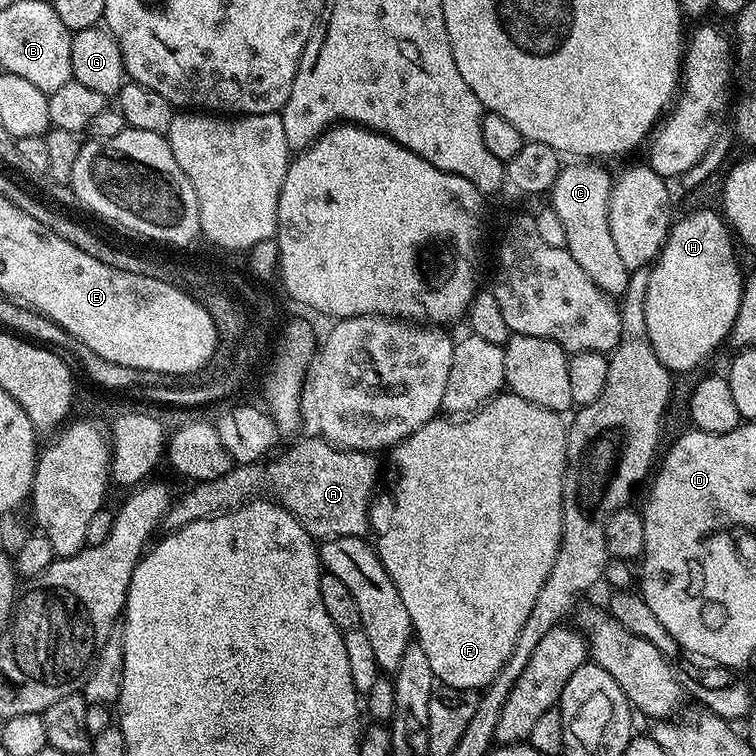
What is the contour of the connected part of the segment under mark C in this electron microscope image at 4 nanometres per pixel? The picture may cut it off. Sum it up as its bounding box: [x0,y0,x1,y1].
[550,162,629,298]

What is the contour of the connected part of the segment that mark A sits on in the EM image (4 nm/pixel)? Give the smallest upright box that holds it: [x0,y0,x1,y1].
[163,434,376,542]

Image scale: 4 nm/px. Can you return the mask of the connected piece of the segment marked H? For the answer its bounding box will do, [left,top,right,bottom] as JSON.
[644,211,742,374]

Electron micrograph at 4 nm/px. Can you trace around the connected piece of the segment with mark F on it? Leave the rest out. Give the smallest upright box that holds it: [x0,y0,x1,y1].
[374,394,568,690]

